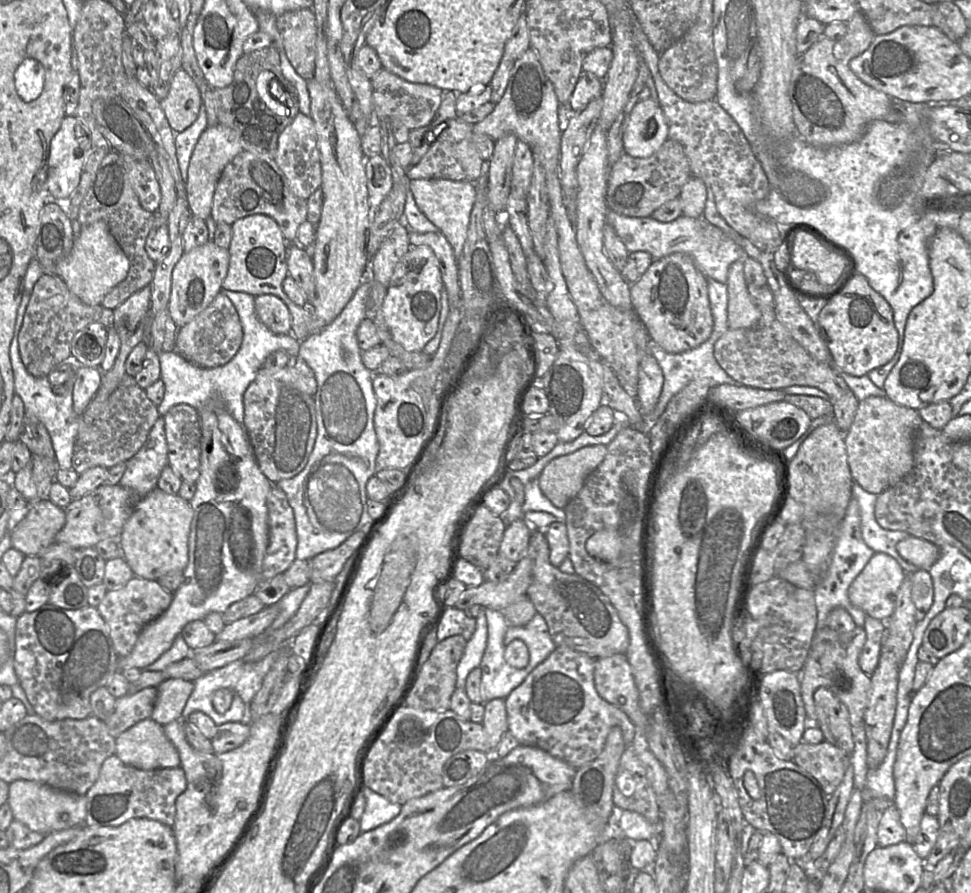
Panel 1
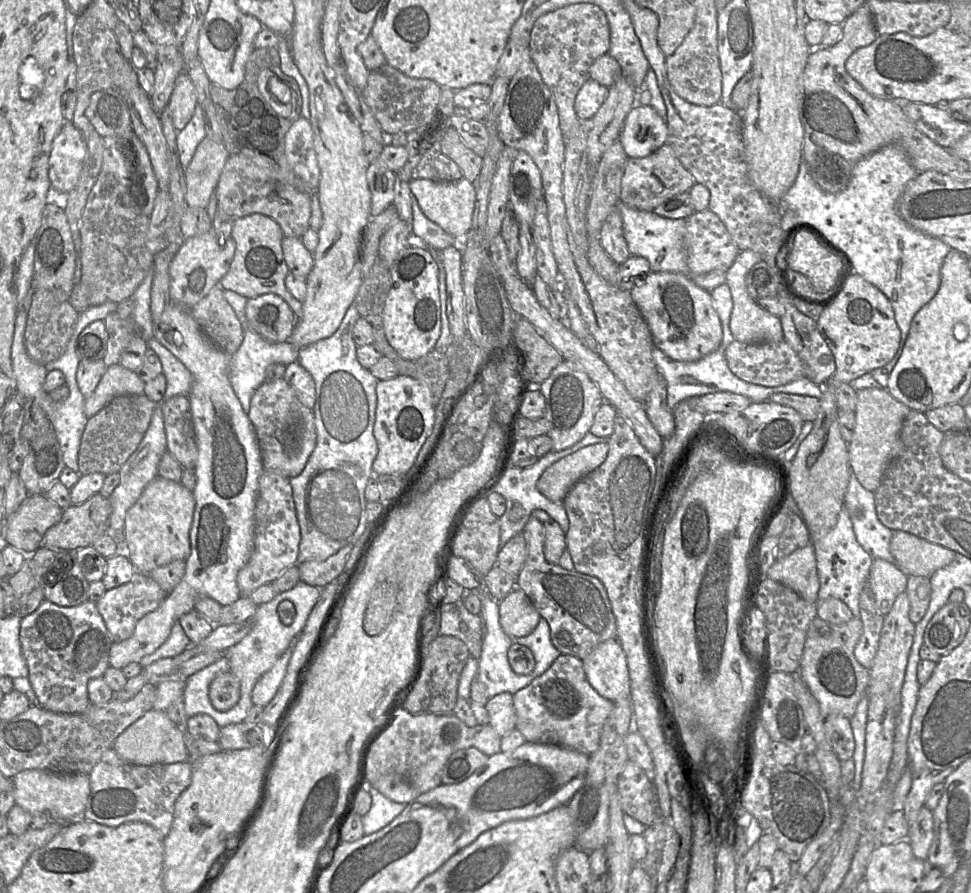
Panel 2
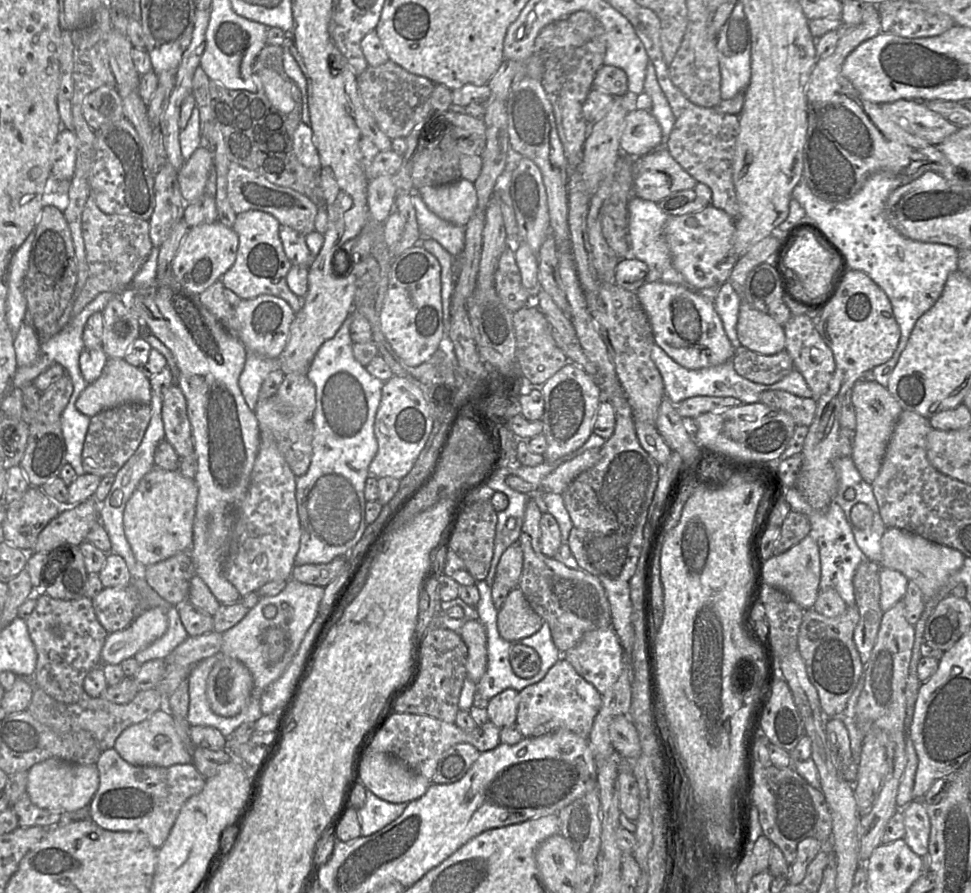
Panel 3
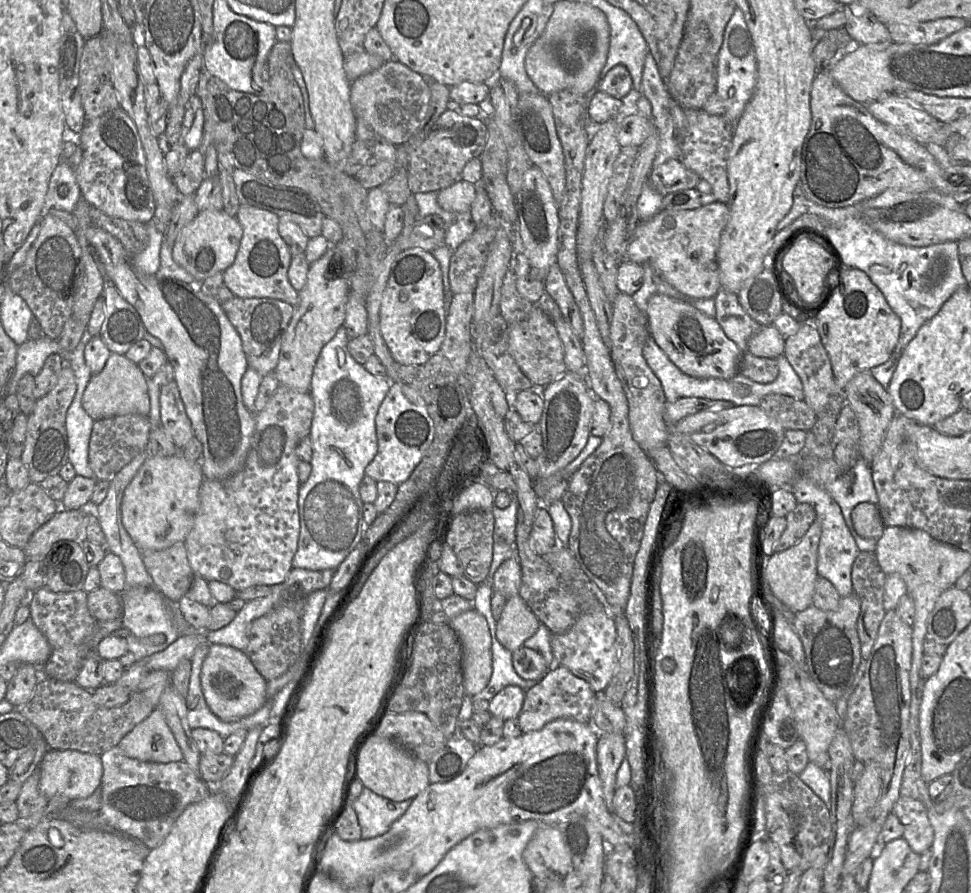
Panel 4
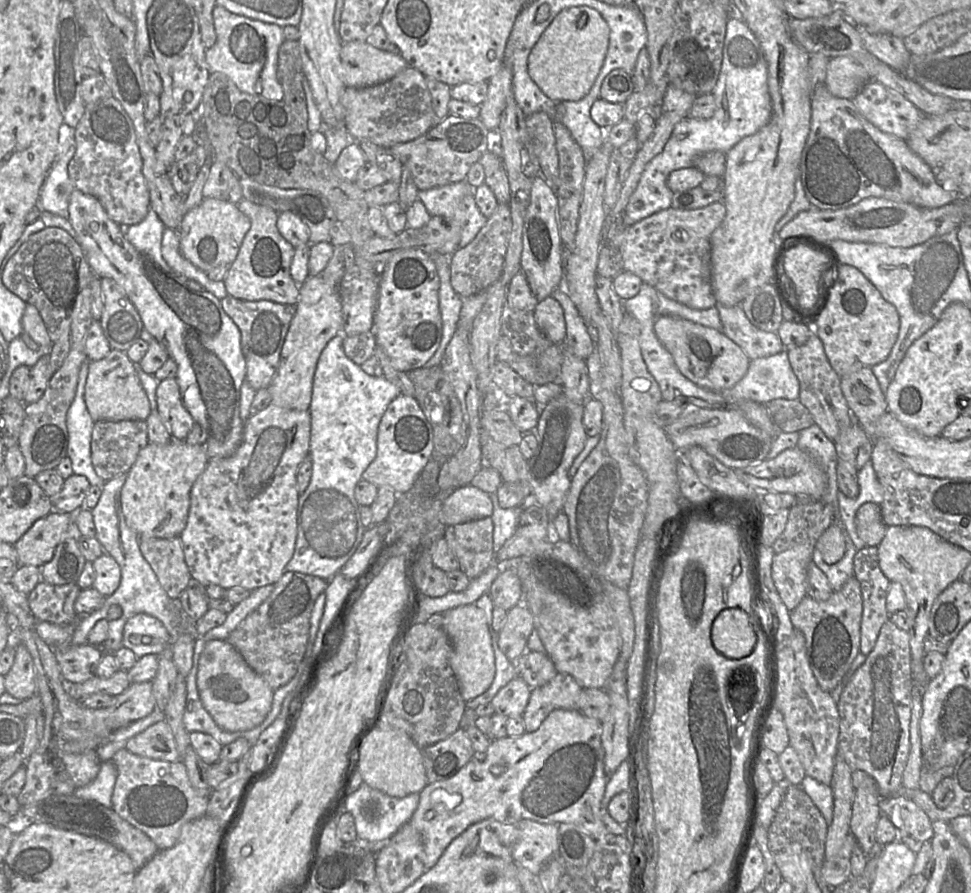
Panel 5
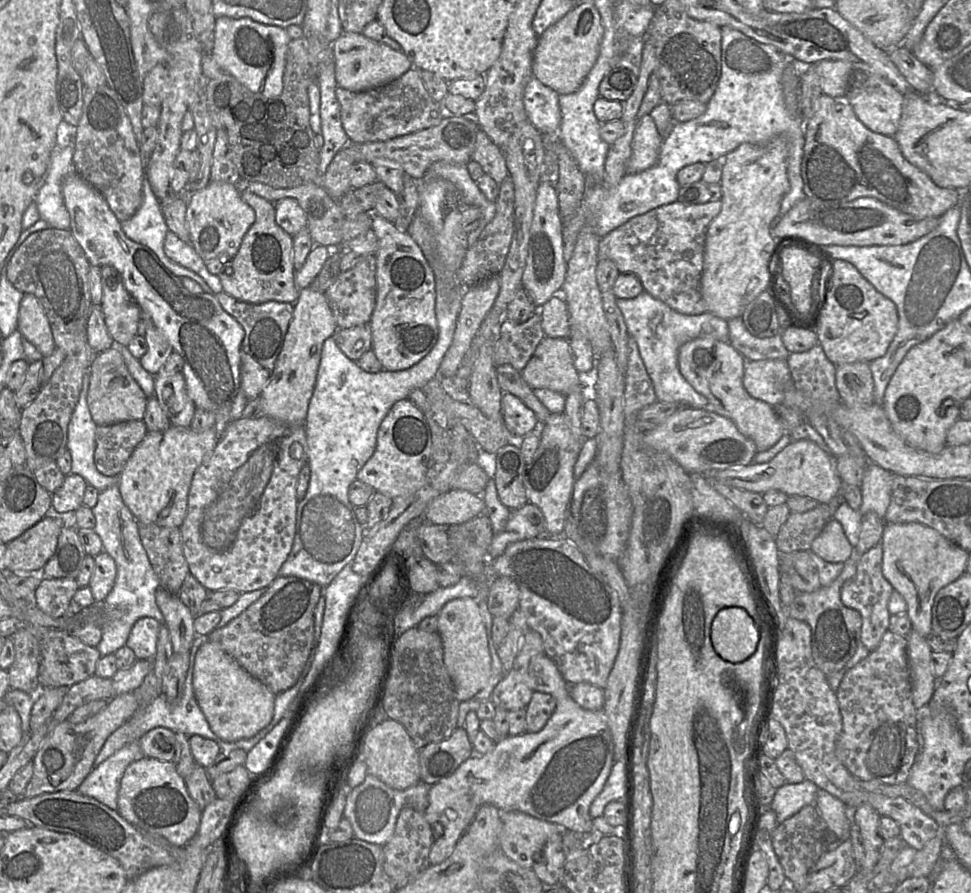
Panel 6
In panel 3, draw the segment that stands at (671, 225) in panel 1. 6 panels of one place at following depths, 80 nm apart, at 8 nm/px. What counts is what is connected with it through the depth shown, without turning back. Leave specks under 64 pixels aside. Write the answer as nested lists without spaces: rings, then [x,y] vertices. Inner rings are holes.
[[[631,197],[628,202],[628,212],[630,256],[643,261],[648,266],[645,282],[662,282],[680,285],[692,291],[695,290],[696,293],[713,302],[718,294],[719,287],[696,289],[674,268],[664,235],[667,215],[659,208],[658,203],[638,197]]]

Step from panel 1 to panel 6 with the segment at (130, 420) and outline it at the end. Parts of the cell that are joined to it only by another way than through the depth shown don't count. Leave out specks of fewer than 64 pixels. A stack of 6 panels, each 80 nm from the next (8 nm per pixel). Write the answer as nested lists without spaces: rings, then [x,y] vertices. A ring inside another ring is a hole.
[[[143,419],[97,426],[94,453],[97,470],[105,476],[120,475],[147,432]]]

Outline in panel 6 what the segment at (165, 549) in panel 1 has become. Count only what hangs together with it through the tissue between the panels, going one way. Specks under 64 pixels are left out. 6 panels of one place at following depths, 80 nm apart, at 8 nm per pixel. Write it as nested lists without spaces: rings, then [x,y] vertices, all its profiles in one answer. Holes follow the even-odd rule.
[[[172,425],[165,431],[146,433],[120,473],[118,485],[124,504],[138,523],[180,528],[193,475],[214,449],[218,437],[214,428],[198,433],[190,427]]]

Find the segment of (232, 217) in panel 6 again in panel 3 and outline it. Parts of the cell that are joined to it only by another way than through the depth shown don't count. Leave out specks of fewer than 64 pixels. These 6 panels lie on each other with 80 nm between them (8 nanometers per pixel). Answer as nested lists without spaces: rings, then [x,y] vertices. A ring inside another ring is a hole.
[[[215,221],[190,228],[172,260],[172,277],[185,290],[200,295],[233,265],[238,249],[238,235]]]

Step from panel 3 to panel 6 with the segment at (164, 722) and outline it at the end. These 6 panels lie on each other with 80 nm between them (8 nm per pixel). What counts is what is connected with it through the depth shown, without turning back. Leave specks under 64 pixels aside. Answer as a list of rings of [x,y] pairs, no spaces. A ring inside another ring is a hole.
[[[156,727],[139,740],[140,748],[145,757],[160,761],[172,762],[176,750],[176,734],[165,727]]]

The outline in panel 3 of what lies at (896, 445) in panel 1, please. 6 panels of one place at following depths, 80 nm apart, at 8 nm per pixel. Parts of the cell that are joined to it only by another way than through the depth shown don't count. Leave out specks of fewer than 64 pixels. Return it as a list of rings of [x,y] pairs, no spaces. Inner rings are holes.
[[[858,380],[851,391],[851,399],[855,408],[857,423],[851,459],[861,477],[867,483],[872,484],[879,473],[888,442],[903,409],[888,389],[875,380]]]

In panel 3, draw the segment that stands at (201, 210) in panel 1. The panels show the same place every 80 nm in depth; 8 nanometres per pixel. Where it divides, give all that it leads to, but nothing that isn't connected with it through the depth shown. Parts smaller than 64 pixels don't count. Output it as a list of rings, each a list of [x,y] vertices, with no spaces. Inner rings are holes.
[[[205,146],[198,147],[190,156],[184,161],[182,167],[177,171],[177,180],[182,198],[185,203],[192,203],[198,200],[205,194],[205,186],[211,169],[214,167],[213,157],[210,150]]]

